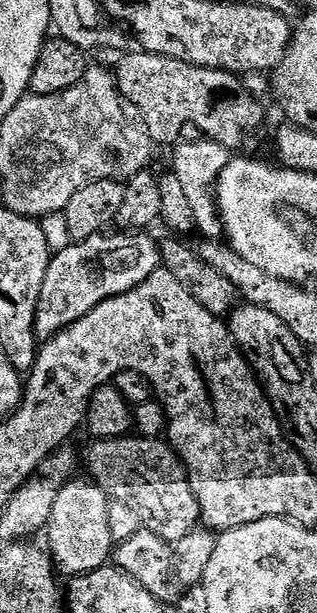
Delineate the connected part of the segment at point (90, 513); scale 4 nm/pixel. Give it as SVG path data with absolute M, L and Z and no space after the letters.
M68 481L55 496L51 514L41 532L45 538L44 549L56 569L69 570L84 575L96 568L102 568L110 559L113 549L105 500L100 489L92 483Z

